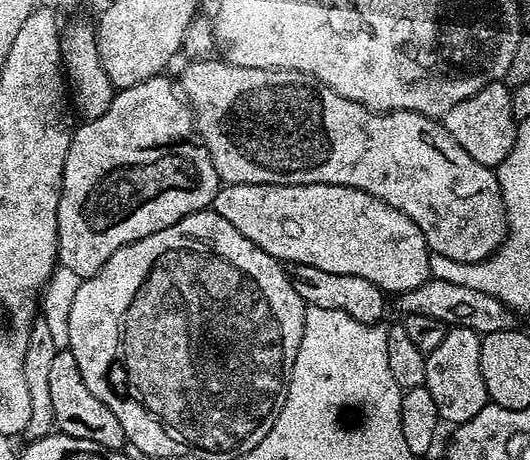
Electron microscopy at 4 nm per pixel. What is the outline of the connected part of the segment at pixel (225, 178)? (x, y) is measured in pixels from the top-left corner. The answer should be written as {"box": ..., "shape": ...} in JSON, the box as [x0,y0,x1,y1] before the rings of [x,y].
{"box":[179,56,507,262],"shape":[[[210,56],[193,60],[179,78],[179,90],[193,111],[195,133],[211,156],[222,183],[298,186],[335,184],[366,190],[403,212],[423,232],[430,251],[456,262],[481,262],[501,247],[507,219],[497,175],[471,160],[438,119],[410,110],[372,110],[339,96],[319,80],[297,70],[243,68]]]}

